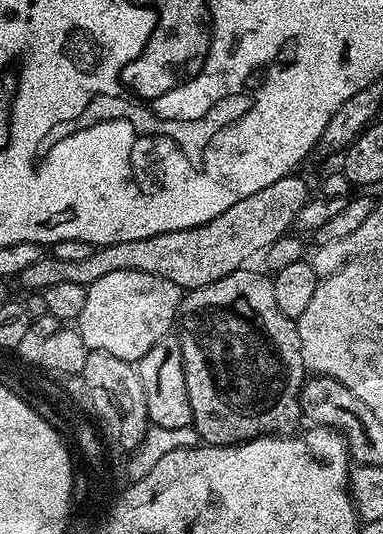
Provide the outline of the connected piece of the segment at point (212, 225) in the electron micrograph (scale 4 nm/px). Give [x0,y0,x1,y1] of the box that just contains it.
[17,173,311,292]

